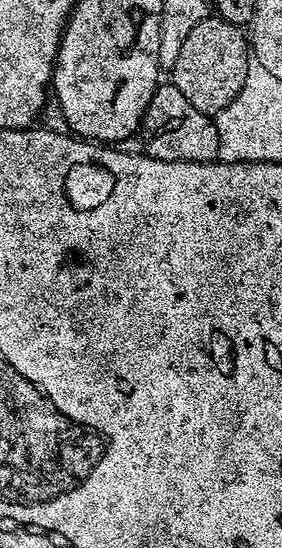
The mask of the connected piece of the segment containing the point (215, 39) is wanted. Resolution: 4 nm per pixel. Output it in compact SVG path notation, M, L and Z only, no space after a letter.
M218 17L201 21L181 45L177 65L169 69L170 82L192 105L209 116L218 115L225 105L229 105L241 93L249 65L253 62L249 54L249 39L244 28Z

